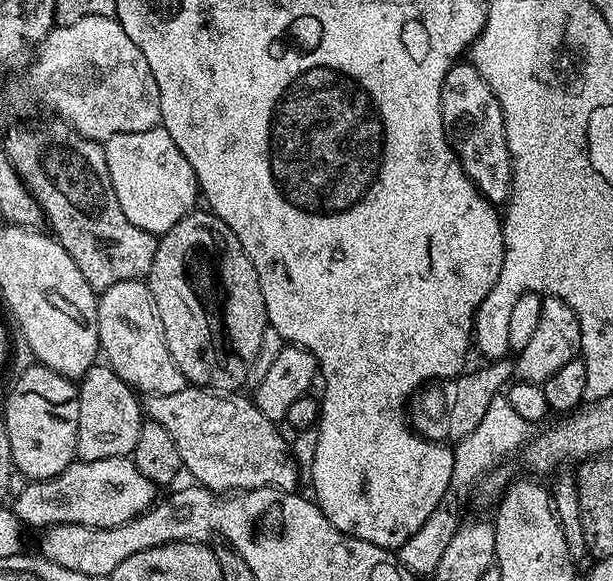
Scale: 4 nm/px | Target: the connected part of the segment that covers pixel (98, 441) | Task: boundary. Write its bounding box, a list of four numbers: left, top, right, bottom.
[76,362,144,460]

